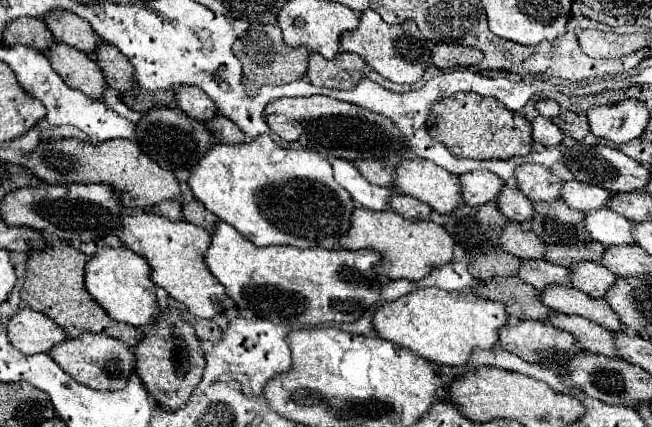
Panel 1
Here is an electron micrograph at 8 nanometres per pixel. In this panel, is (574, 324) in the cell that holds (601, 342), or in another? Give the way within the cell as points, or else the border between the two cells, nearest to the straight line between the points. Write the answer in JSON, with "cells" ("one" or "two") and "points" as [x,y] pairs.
{"cells":"one","points":[[589,332]]}

